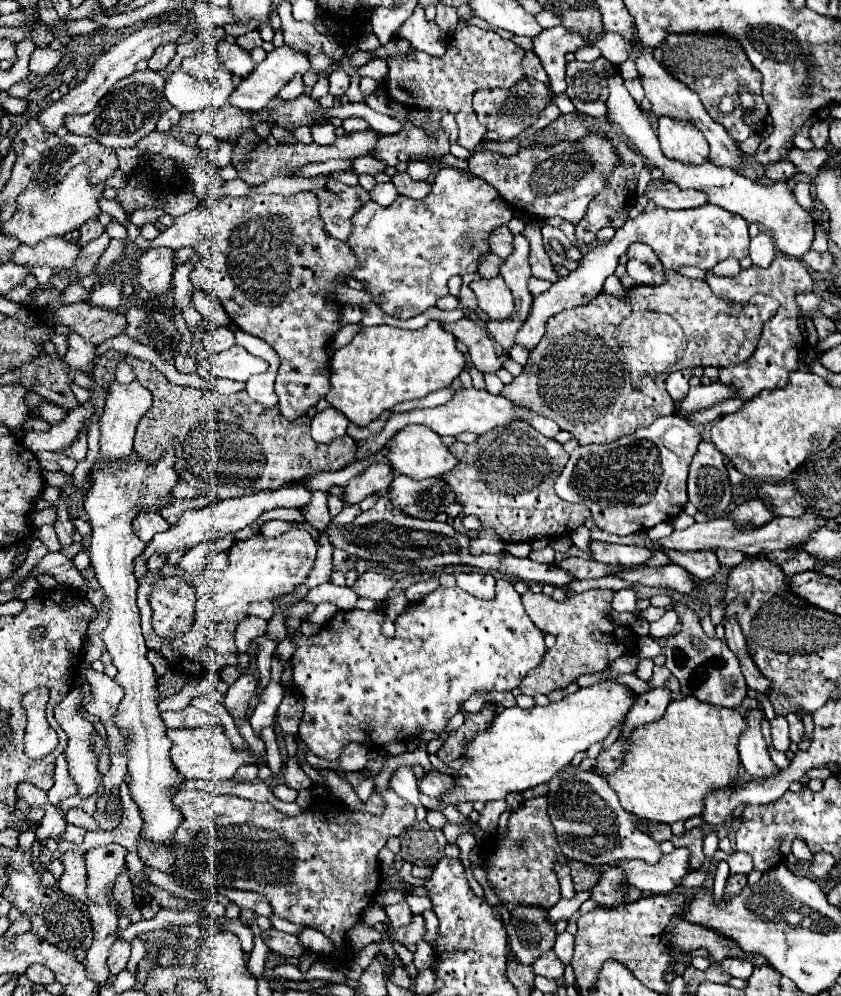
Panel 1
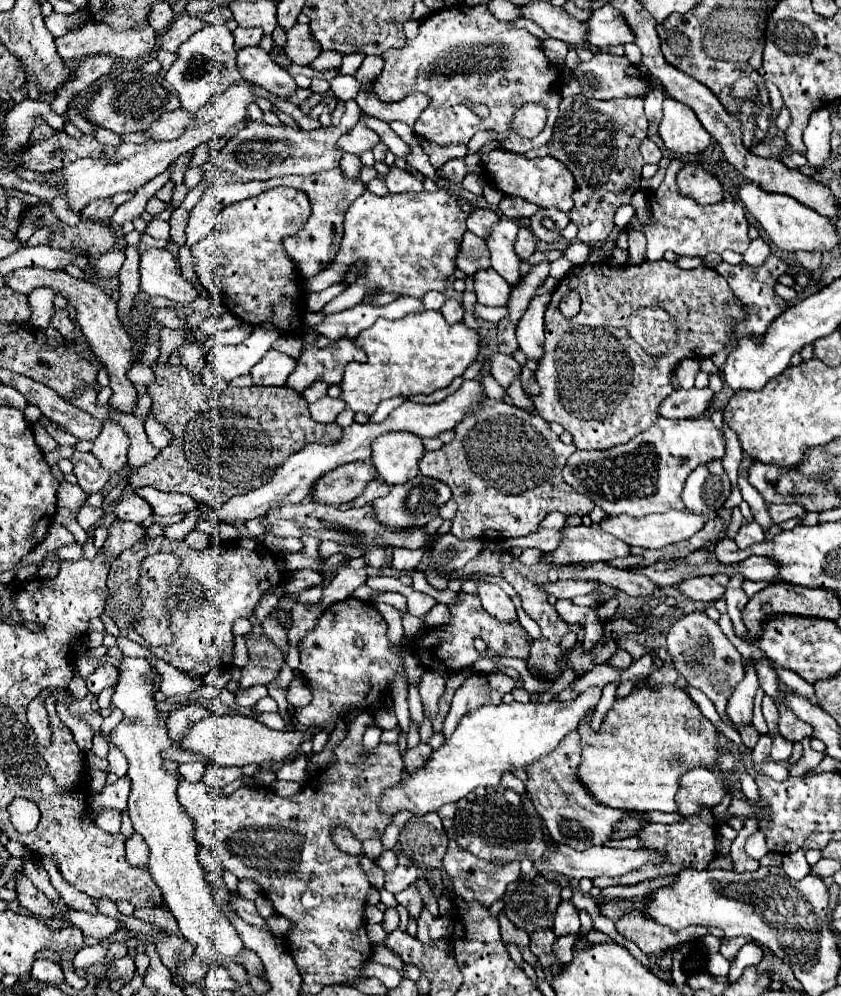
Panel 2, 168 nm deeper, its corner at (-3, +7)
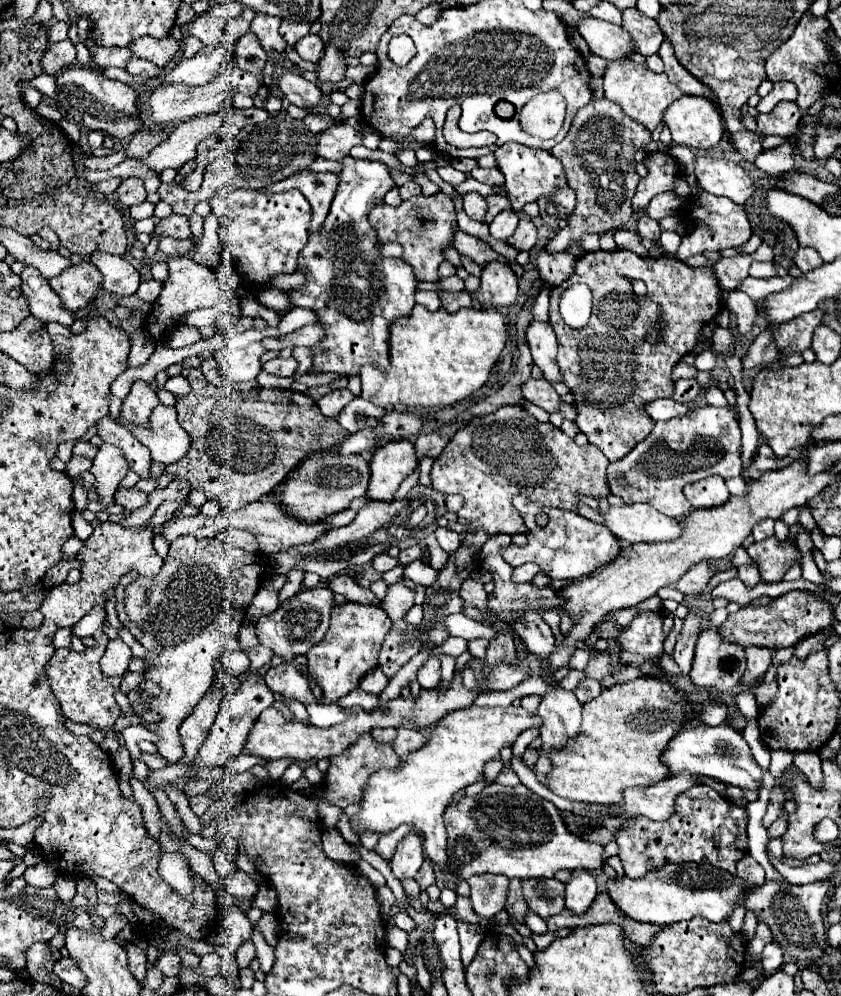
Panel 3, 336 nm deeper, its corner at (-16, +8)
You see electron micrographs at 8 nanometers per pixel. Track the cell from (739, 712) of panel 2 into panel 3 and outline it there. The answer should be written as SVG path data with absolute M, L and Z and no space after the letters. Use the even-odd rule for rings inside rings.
M746 648L746 660L748 660L748 668L746 668L746 674L742 678L742 686L754 688L754 684L762 680L764 672L768 670L768 666L772 662L772 650L768 650L768 648Z

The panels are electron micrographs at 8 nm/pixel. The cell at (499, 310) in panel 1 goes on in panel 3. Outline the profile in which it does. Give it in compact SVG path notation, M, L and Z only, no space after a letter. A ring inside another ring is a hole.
M500 262L488 264L482 268L480 290L474 296L484 308L512 306L518 296L518 278L510 266L504 266Z

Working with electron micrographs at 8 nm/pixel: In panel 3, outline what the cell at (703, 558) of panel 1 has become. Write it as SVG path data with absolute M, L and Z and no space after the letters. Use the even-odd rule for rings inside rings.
M772 536L768 540L754 542L748 548L748 554L754 562L758 562L762 580L766 582L780 582L794 562L802 562L802 552L798 550L794 536L788 536L786 540Z

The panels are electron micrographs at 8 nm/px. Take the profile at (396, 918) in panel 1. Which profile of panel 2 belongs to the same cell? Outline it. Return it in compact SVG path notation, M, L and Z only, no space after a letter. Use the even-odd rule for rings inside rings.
M397 853L397 867L389 873L385 873L385 889L391 893L399 893L405 887L409 887L415 879L419 877L419 871L415 867L415 863L405 855L405 853Z

